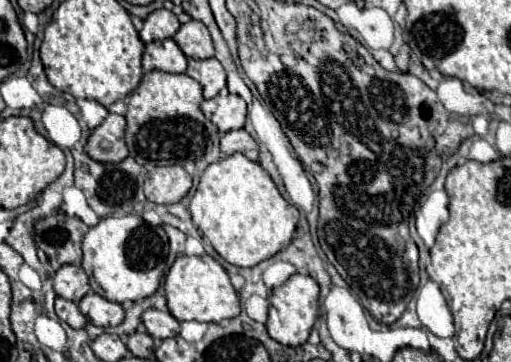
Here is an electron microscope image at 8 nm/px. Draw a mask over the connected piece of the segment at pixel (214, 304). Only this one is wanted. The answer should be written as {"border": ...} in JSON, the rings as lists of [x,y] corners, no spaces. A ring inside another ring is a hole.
{"border":[[[179,256],[175,260],[175,264],[171,266],[167,278],[165,278],[165,296],[167,296],[167,306],[169,312],[179,320],[197,320],[197,322],[221,322],[223,318],[235,318],[239,316],[239,296],[235,292],[235,288],[229,282],[227,272],[223,270],[223,266],[211,258],[211,256]]]}

